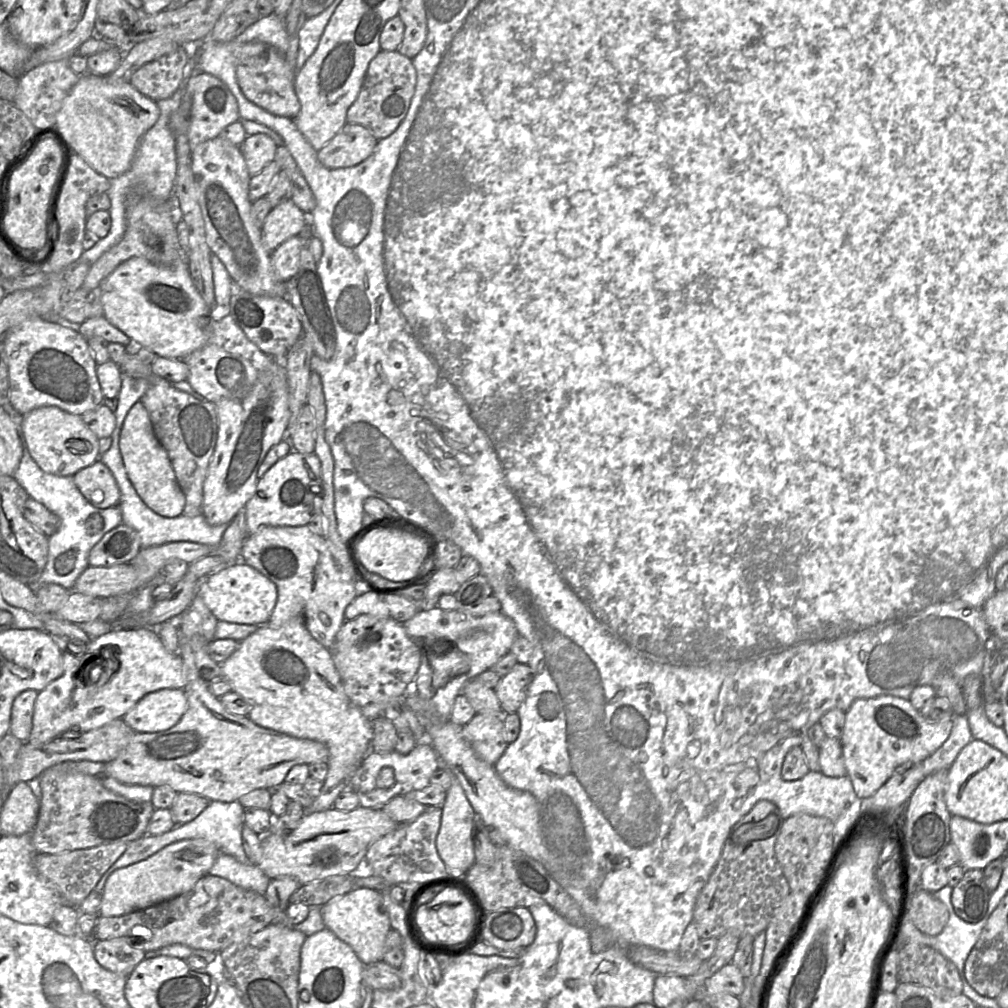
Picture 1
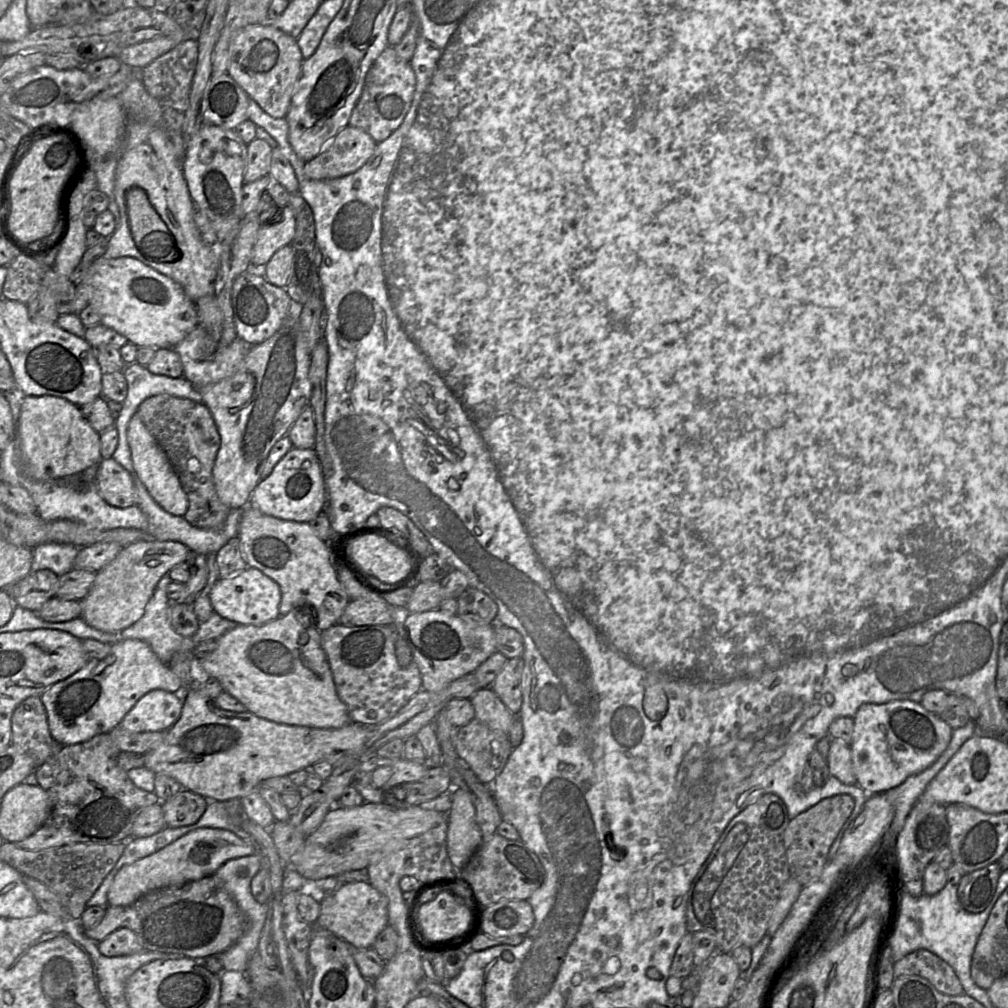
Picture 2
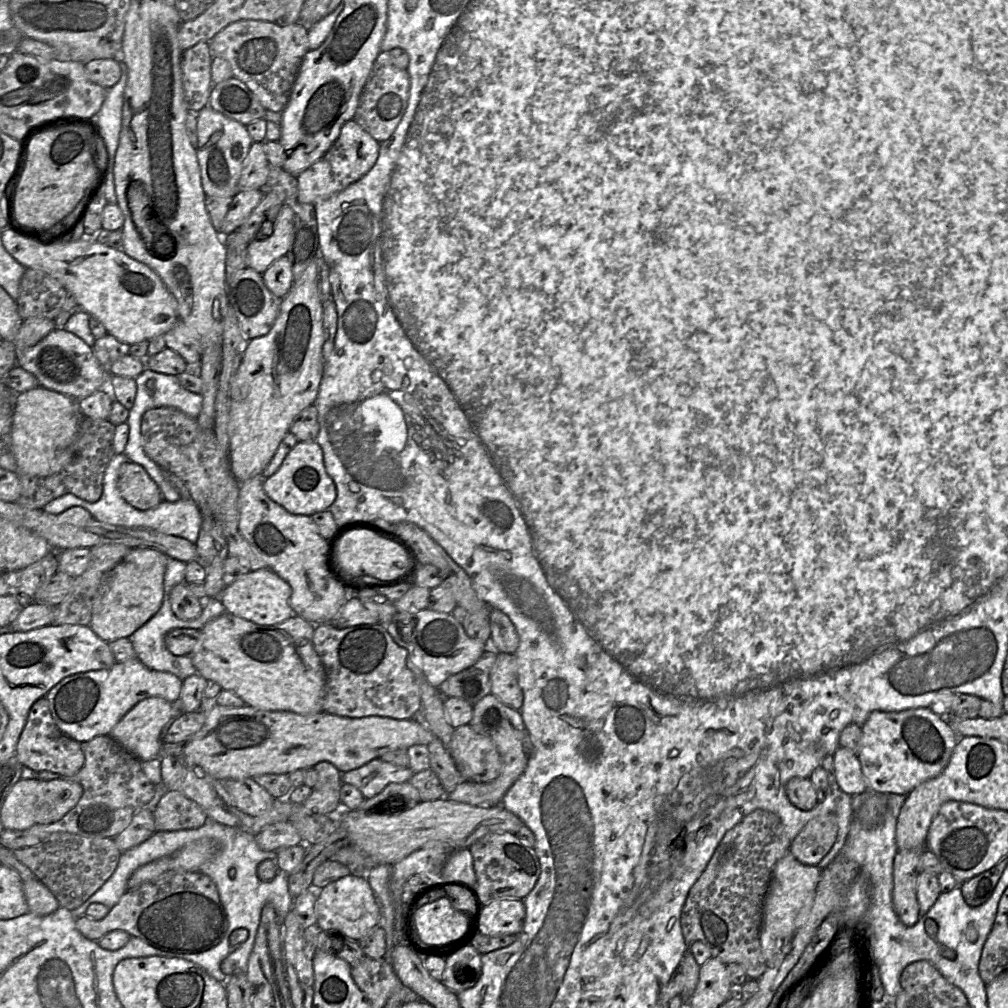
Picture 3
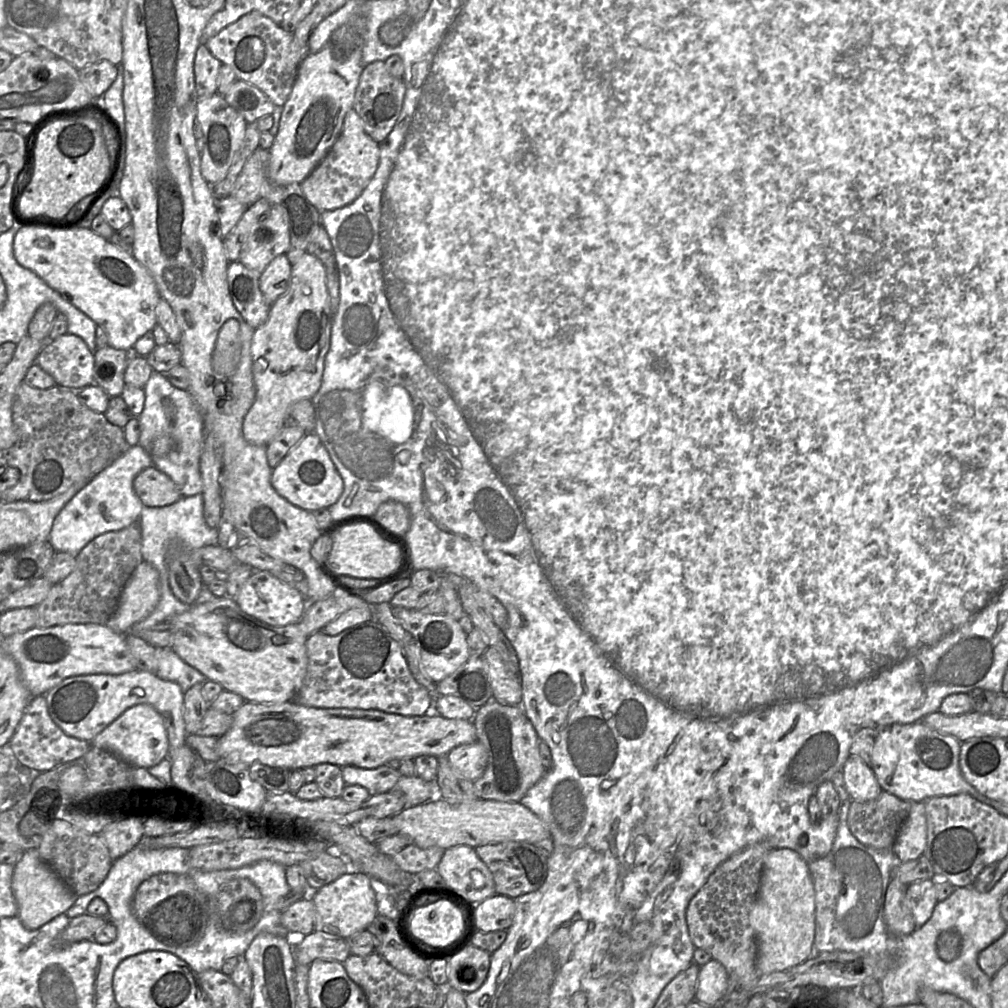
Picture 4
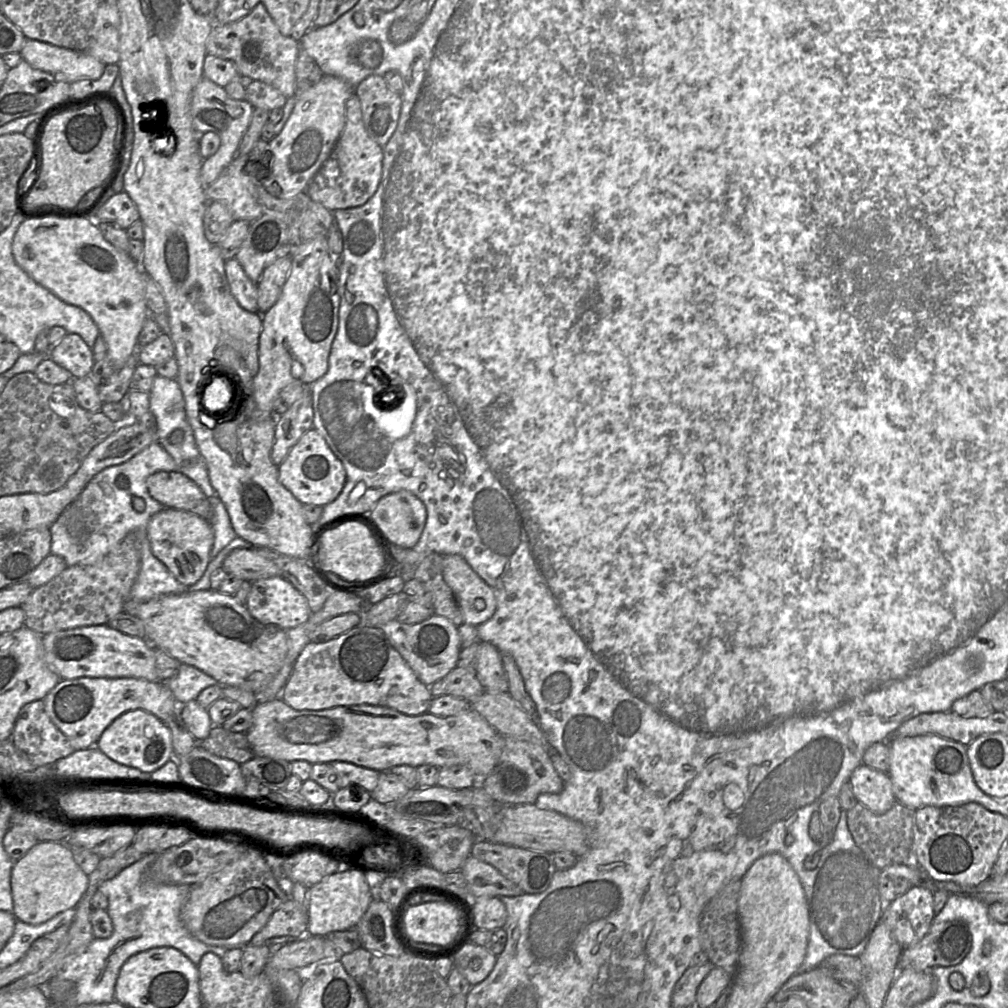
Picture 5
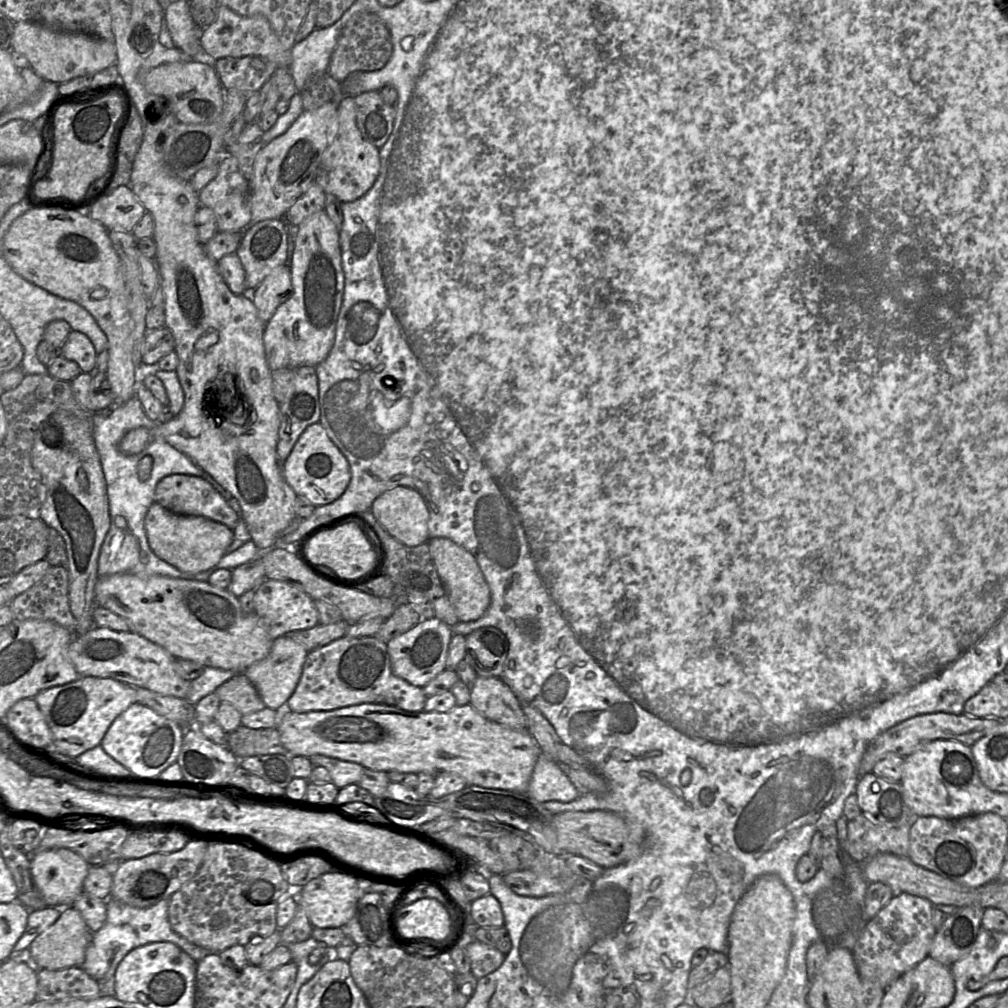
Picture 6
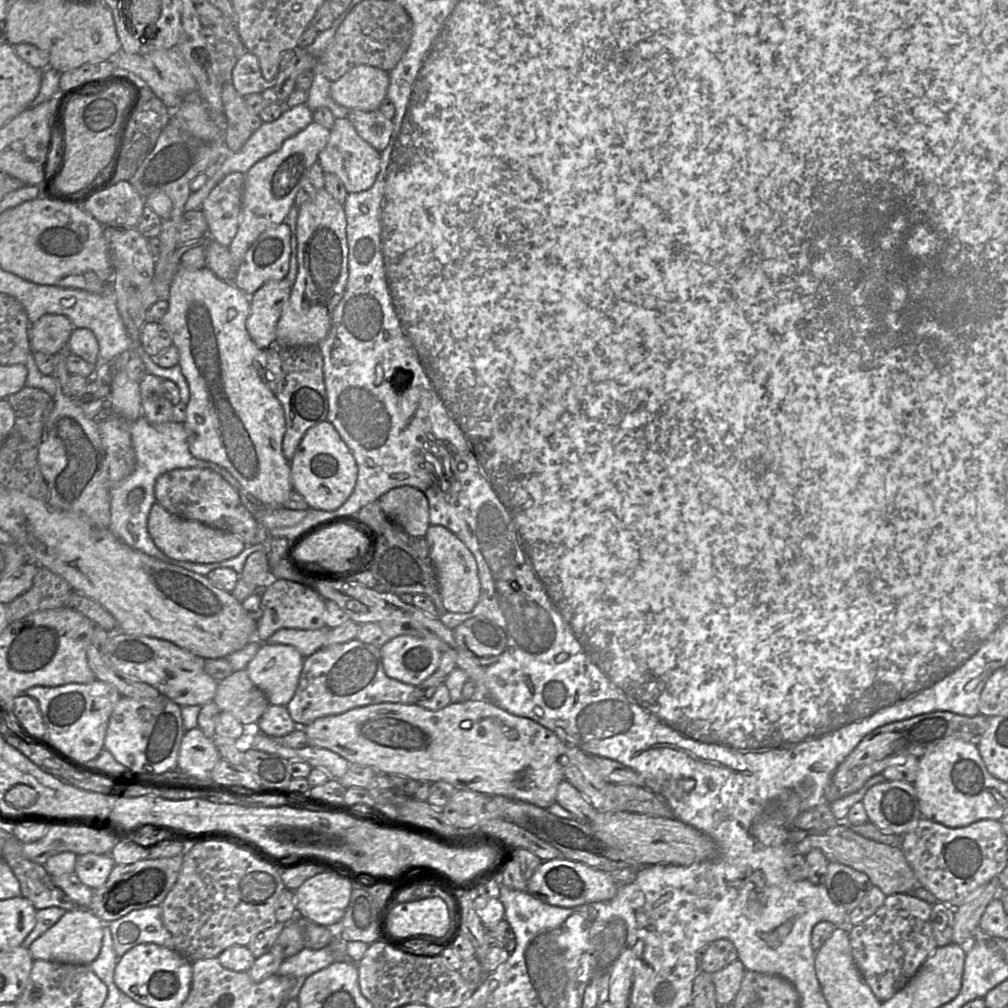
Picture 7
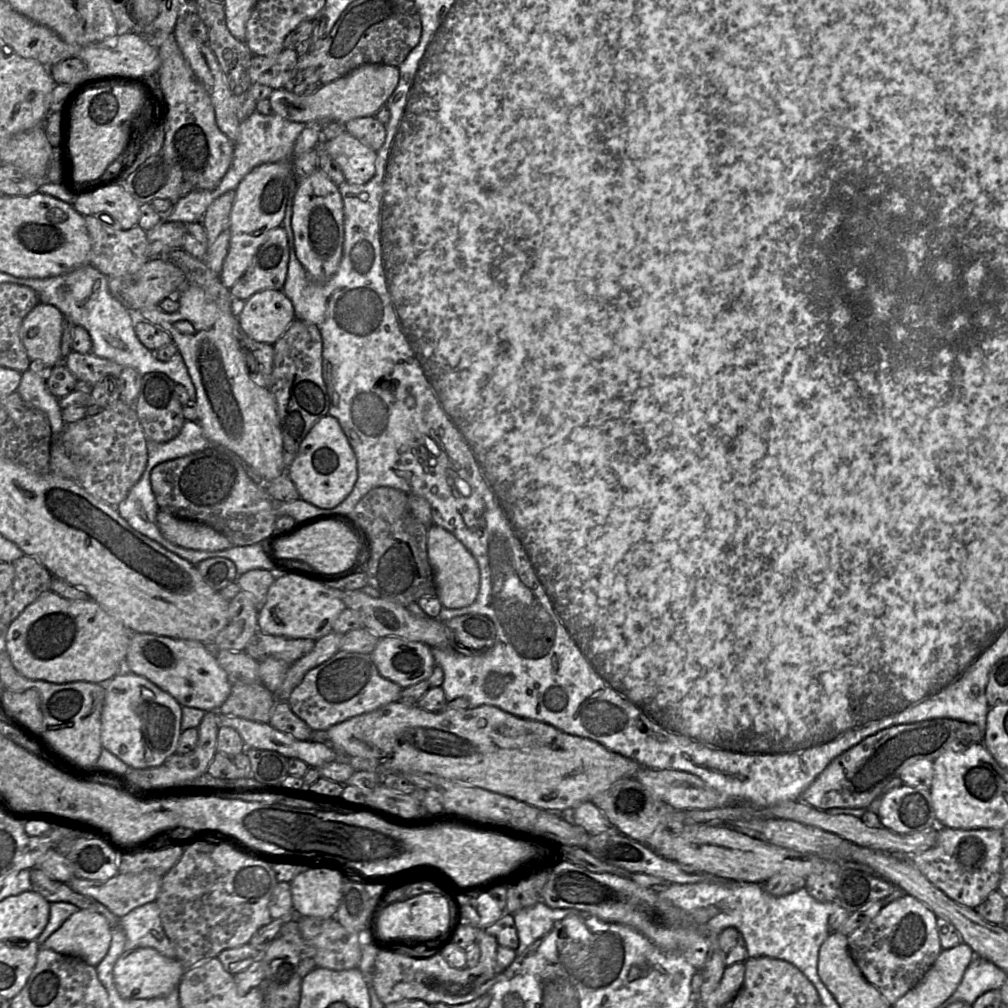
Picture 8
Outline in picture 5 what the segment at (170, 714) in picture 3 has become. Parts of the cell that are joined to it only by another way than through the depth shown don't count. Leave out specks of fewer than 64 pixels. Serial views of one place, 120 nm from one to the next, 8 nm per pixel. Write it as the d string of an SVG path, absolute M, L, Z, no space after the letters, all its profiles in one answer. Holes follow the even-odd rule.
M142 709L118 716L102 733L95 745L111 760L122 765L152 773L174 758L169 727L155 715Z

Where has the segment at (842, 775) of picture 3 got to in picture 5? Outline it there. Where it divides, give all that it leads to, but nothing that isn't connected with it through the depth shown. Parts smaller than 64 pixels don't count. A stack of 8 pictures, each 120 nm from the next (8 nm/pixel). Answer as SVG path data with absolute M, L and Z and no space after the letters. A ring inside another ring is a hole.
M861 764L852 772L848 783L858 803L874 814L886 813L896 802L887 773Z

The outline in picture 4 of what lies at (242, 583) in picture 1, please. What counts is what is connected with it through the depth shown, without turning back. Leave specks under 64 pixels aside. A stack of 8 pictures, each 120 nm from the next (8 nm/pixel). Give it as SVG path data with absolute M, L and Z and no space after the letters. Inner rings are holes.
M254 571L234 600L244 613L274 627L298 623L307 608L306 598L297 589L267 571Z

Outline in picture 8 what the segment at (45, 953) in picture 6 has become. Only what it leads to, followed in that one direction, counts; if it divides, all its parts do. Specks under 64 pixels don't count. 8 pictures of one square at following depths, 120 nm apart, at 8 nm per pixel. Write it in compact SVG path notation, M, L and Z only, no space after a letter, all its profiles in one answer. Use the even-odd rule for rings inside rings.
M79 910L50 935L42 947L82 959L96 966L106 956L112 939L112 927L99 913Z

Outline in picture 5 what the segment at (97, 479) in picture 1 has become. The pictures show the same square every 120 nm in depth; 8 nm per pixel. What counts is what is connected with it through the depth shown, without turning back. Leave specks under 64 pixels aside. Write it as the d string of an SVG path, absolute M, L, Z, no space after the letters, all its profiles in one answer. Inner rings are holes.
M155 472L147 477L146 485L150 496L164 508L190 512L206 520L212 515L208 497L181 472Z

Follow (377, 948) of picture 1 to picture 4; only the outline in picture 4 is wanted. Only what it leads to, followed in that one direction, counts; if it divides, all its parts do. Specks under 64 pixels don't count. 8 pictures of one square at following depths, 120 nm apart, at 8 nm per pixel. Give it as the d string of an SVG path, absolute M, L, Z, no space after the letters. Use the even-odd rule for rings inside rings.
M346 873L333 882L309 894L316 910L315 930L324 935L347 939L368 929L380 914L380 889L366 874Z

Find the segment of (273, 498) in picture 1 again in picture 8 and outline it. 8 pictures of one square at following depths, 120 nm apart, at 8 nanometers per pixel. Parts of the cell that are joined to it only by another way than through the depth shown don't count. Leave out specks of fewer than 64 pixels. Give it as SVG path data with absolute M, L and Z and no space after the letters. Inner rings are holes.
M327 414L314 424L287 468L287 475L300 498L317 508L333 509L347 498L357 480L357 460L336 418Z

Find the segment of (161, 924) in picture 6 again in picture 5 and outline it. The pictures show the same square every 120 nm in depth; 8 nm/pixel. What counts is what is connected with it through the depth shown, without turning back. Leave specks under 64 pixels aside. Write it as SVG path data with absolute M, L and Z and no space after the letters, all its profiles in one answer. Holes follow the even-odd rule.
M145 854L114 878L99 885L98 891L108 899L107 912L113 924L113 933L108 938L94 938L54 977L72 981L75 985L74 993L66 1004L101 1004L115 1001L115 985L121 967L131 956L150 948L175 948L196 966L206 953L212 952L220 958L226 953L227 948L198 940L184 926L180 919L180 912L188 899L188 889L176 885L157 884L145 878L145 869L156 860L158 854Z

